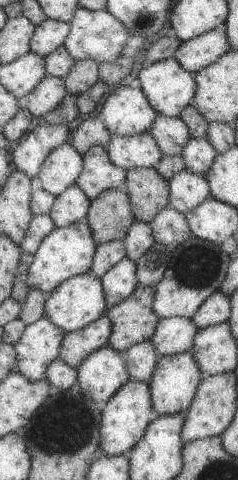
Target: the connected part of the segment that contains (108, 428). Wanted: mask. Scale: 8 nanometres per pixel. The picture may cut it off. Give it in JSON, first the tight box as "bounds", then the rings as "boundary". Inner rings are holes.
{"bounds":[98,381,159,456],"boundary":[[[126,381],[105,403],[100,411],[100,424],[98,424],[99,453],[104,456],[127,454],[140,440],[146,426],[159,414],[152,410],[148,381]]]}

